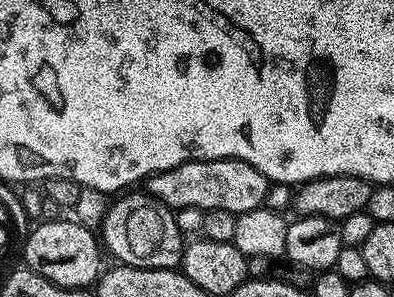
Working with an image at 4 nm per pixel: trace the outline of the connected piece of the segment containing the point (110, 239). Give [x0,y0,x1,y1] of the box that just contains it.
[99,191,187,269]

